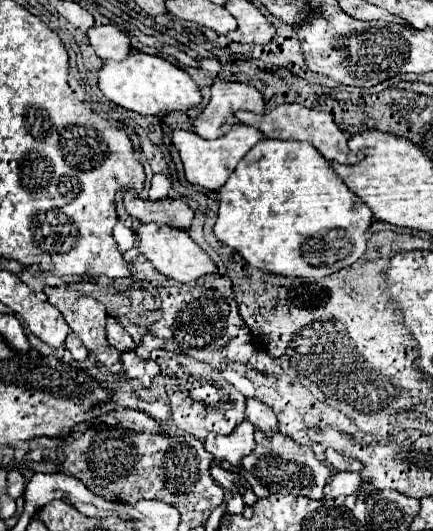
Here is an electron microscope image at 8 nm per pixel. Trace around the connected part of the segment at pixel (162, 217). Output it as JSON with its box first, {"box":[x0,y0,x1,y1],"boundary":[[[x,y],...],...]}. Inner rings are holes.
{"box":[124,192,194,230],"boundary":[[[126,192],[124,206],[132,218],[138,218],[144,224],[158,222],[158,224],[166,224],[178,230],[190,230],[190,224],[194,218],[194,212],[186,206],[186,202],[178,198],[150,202],[150,200],[140,200],[132,192]]]}

